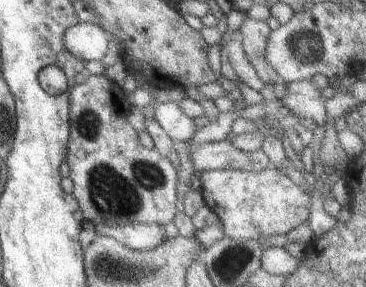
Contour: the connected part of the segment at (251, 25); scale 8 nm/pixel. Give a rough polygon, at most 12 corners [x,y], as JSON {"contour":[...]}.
{"contour":[[245,16],[239,25],[243,55],[263,84],[278,82],[263,59],[267,23]]}

